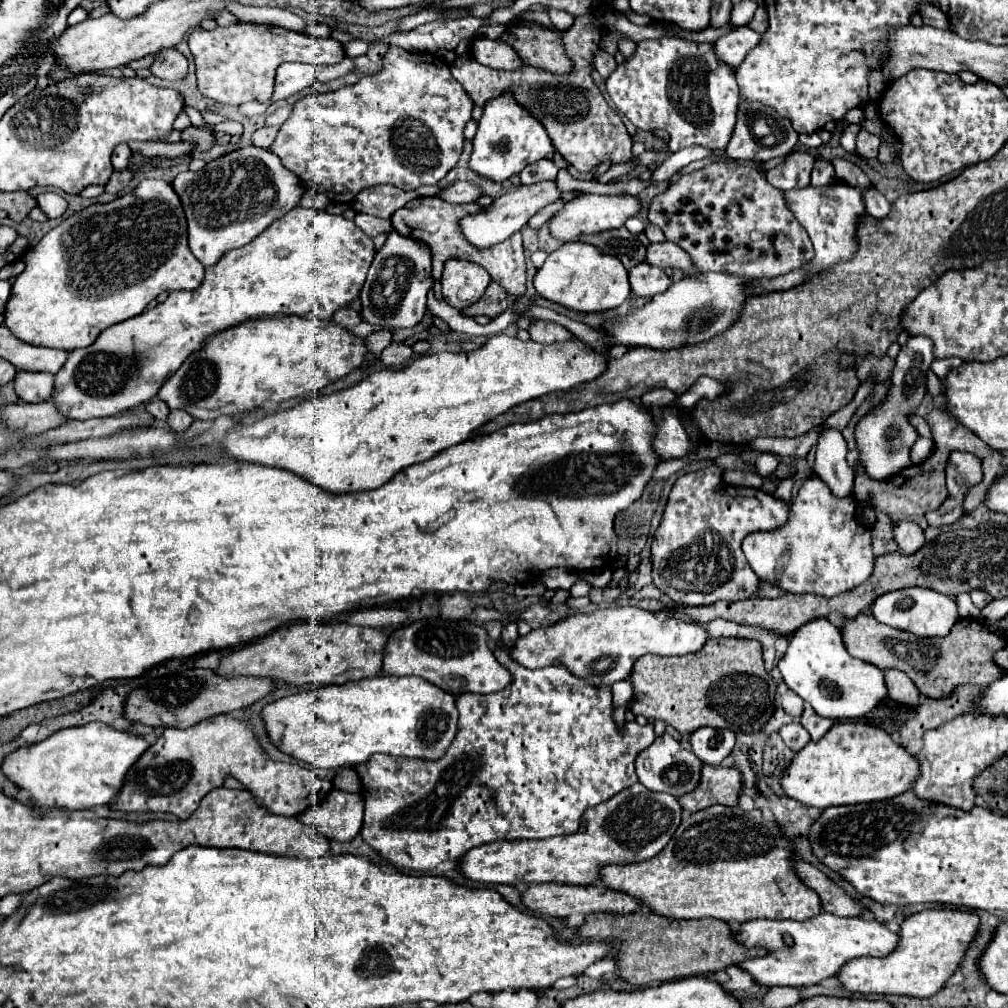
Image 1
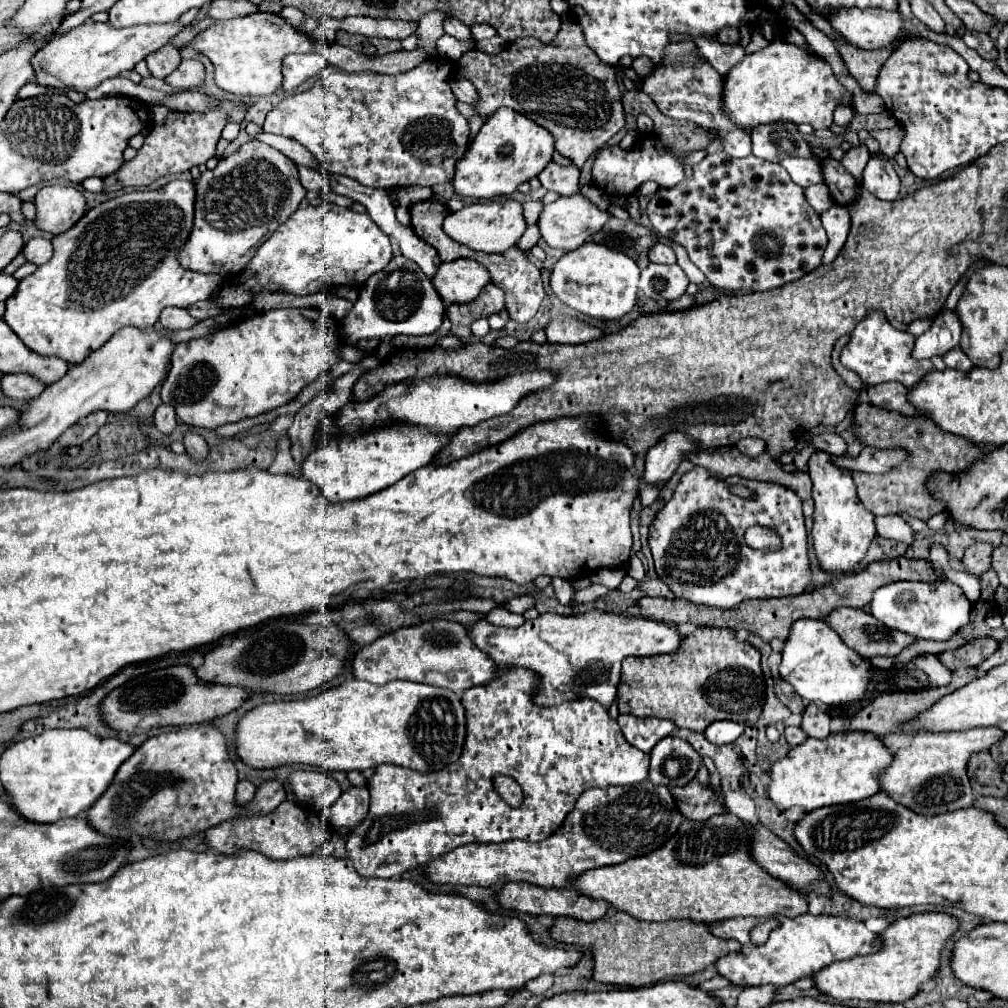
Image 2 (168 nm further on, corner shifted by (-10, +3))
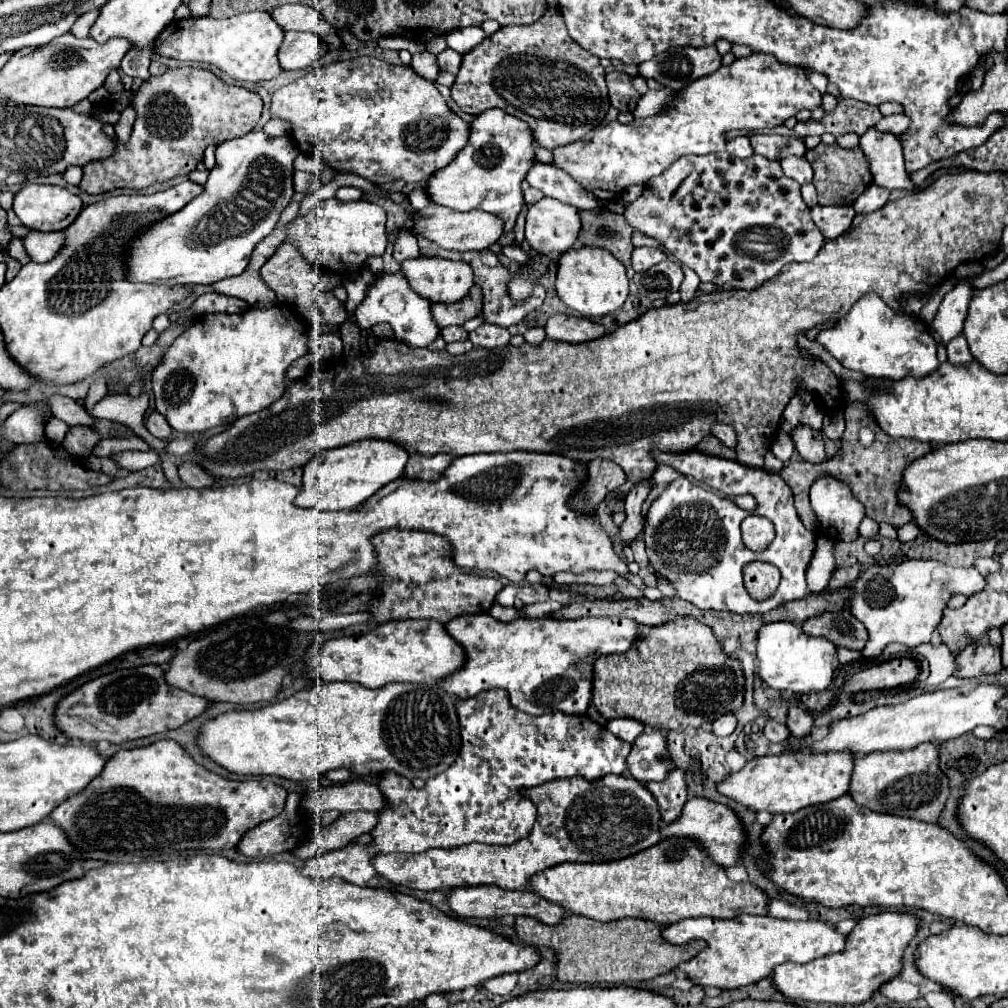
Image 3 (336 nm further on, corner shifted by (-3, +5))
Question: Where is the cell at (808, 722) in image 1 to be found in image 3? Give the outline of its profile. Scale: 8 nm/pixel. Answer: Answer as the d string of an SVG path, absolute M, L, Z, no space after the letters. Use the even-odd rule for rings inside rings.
M792 704L788 708L788 722L786 722L786 726L788 726L788 730L790 730L790 734L794 738L806 738L810 734L812 726L814 726L814 716L808 710L804 710L802 706Z

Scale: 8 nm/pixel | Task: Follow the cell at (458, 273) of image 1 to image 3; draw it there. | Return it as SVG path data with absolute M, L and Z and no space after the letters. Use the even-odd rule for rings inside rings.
M412 258L402 262L412 290L430 302L458 302L474 284L472 268L466 262L442 258Z

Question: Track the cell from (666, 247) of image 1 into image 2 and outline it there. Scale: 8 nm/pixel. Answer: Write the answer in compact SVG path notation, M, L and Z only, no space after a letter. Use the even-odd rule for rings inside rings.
M655 244L647 256L655 264L675 264L675 252L667 244Z

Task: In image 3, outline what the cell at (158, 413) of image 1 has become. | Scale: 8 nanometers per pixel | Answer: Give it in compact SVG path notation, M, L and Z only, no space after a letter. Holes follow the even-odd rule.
M156 410L148 416L148 420L146 420L146 428L148 428L148 432L150 432L152 436L162 438L162 440L168 438L170 432L172 432L170 424L166 422L166 418L164 418L160 412L156 412Z

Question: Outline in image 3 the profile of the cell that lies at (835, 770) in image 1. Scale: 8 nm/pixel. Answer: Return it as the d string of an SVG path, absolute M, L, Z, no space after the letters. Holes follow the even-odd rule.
M788 750L778 756L760 756L750 760L740 772L730 774L718 790L756 812L768 810L772 814L786 814L846 796L846 790L850 790L852 768L854 754L850 754L850 750L846 750L846 754L802 754L802 750Z

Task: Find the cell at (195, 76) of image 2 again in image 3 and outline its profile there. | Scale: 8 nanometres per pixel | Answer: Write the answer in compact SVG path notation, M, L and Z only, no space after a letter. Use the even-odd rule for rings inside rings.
M172 68L162 76L150 76L136 92L132 106L136 110L136 122L130 142L116 142L116 152L110 158L84 166L84 178L78 184L82 192L102 194L116 188L142 190L174 176L186 176L202 162L208 144L220 144L250 132L262 114L258 94L228 86L204 68Z

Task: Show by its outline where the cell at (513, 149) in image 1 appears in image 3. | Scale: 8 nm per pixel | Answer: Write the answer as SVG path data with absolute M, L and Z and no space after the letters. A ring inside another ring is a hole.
M498 108L486 110L486 112L478 114L478 116L474 116L474 120L470 124L468 144L456 154L456 158L444 170L438 170L428 180L426 192L430 194L430 200L434 204L440 204L440 206L448 206L448 208L454 208L454 210L460 210L460 212L478 208L478 210L496 214L506 224L504 232L510 232L514 228L516 216L518 216L518 212L520 212L520 208L524 204L520 182L528 174L530 166L536 162L536 156L534 156L536 146L538 144L534 142L534 136L530 134L530 126L526 126L526 122L522 122L520 118L514 118L514 116L510 116L510 114L506 114L506 112L498 110Z

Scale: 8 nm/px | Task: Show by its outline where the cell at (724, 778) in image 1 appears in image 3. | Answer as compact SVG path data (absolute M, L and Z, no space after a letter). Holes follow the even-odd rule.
M676 768L676 770L672 770L672 774L664 782L646 782L646 788L658 800L662 820L676 822L678 814L682 814L682 806L688 800L686 772L682 768Z

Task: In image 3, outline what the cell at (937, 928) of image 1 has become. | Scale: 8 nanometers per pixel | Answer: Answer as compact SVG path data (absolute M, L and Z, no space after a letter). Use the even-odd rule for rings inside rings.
M884 912L884 914L866 916L866 918L858 920L856 928L848 934L844 952L828 954L828 956L816 958L814 962L808 962L808 964L780 964L780 966L776 966L772 980L774 980L776 988L792 1000L808 1000L808 1002L824 1002L824 1004L862 1004L862 1002L870 1000L882 984L890 982L894 976L898 976L902 972L904 950L908 948L910 940L918 934L918 930L920 930L920 920L906 912Z

